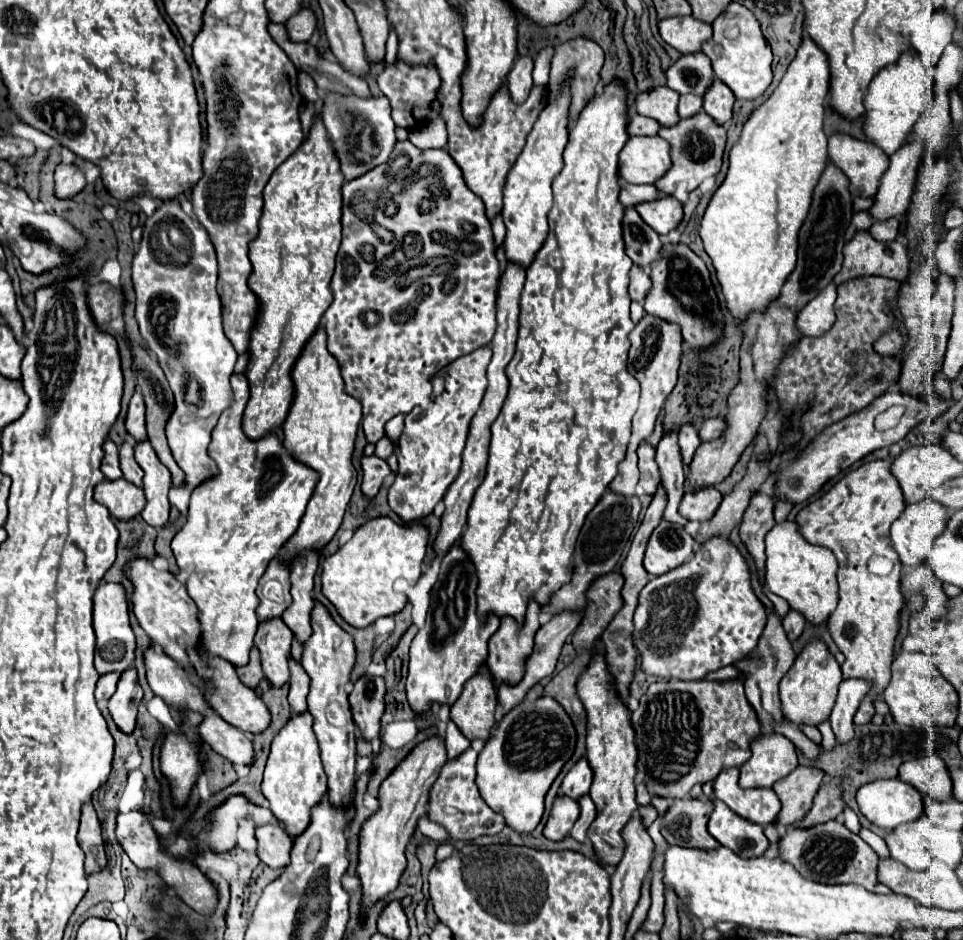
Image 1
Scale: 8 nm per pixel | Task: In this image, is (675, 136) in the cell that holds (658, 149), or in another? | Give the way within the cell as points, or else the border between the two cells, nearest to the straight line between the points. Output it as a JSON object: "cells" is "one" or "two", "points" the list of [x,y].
{"cells":"two","points":[[654,185],[654,182],[662,178],[671,168],[669,144],[658,135]]}

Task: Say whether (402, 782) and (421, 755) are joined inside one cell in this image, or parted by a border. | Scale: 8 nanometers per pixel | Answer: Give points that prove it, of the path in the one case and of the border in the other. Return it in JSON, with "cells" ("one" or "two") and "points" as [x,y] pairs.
{"cells":"one","points":[[413,770]]}

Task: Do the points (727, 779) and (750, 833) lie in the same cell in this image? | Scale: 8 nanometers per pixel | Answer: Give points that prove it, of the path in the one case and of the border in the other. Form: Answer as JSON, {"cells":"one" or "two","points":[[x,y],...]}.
{"cells":"two","points":[[713,797],[727,804],[728,808],[731,808],[736,814],[756,824],[761,824],[763,827]]}

